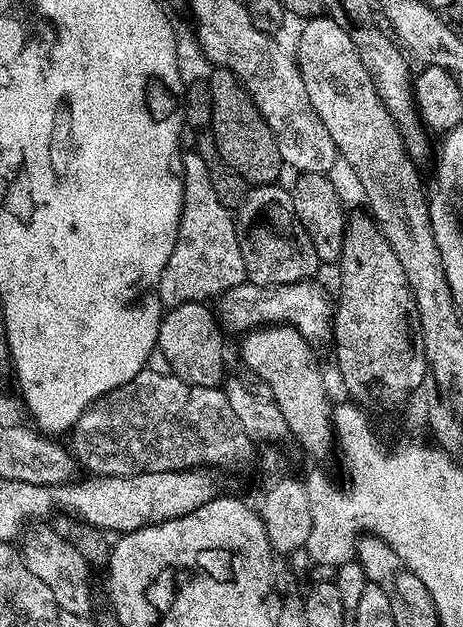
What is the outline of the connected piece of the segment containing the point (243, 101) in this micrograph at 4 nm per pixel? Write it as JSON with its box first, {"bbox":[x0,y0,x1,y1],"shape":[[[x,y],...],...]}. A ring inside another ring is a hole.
{"bbox":[207,67,283,184],"shape":[[[225,67],[210,72],[207,82],[213,106],[213,140],[218,153],[227,165],[231,165],[231,169],[235,169],[235,173],[239,173],[239,177],[245,179],[246,184],[277,183],[283,172],[277,138],[253,103],[249,91],[239,81],[239,77],[235,77],[235,73]]]}

